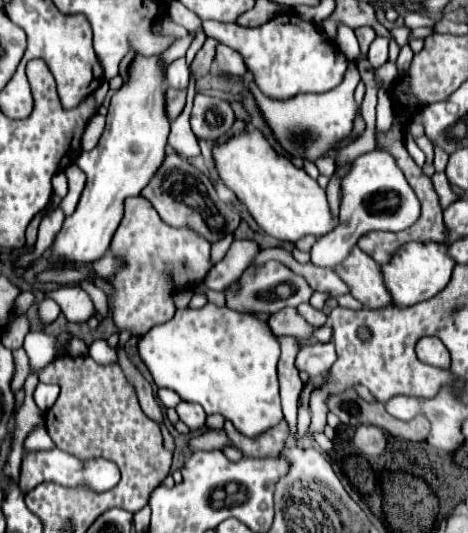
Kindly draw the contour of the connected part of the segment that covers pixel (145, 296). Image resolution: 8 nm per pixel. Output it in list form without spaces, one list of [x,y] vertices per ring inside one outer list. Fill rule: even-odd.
[[[141,195],[123,203],[123,219],[113,235],[109,251],[115,259],[123,261],[123,267],[103,279],[111,285],[107,303],[119,331],[129,331],[133,337],[145,335],[153,325],[169,321],[175,315],[173,295],[177,289],[193,291],[213,267],[211,243],[187,227],[177,229],[163,223],[153,205]]]

